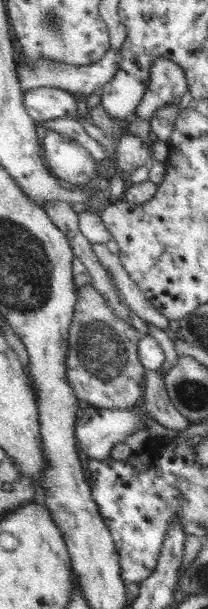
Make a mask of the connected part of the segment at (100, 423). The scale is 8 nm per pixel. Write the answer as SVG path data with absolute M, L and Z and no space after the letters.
M82 401L77 410L77 440L82 452L98 460L109 457L111 449L137 430L147 430L132 409L98 408Z

